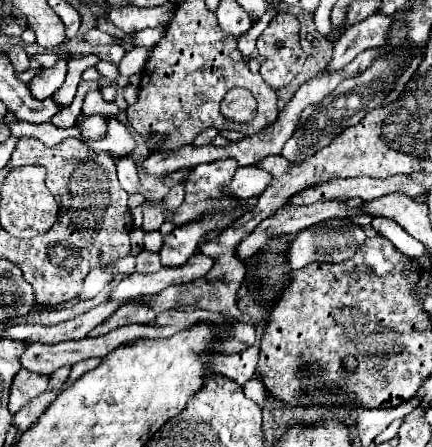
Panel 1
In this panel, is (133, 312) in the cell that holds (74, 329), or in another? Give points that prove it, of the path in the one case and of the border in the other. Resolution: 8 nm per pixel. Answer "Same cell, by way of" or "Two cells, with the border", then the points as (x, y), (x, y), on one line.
Two cells, with the border (88, 337), (89, 332), (93, 328), (108, 320), (125, 302)

